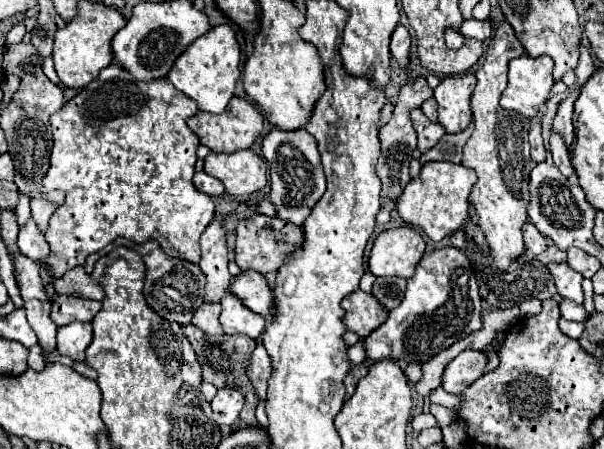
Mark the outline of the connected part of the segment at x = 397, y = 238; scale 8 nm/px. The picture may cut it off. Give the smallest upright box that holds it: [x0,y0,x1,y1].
[368,227,424,279]

